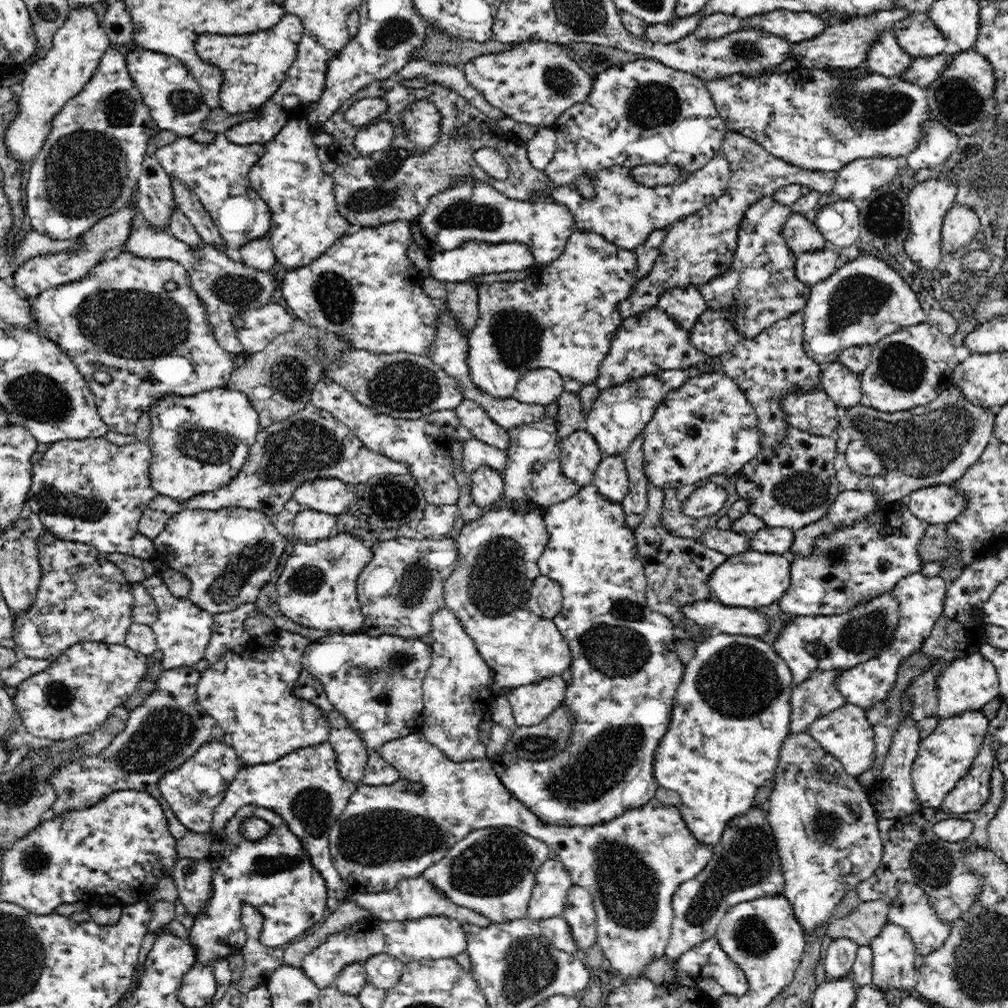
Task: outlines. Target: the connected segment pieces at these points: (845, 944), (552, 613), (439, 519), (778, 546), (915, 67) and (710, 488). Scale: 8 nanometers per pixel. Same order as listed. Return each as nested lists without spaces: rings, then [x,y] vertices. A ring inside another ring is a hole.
[[[850,939],[833,940],[826,948],[824,958],[825,980],[840,979],[848,975],[855,961],[859,946]]]
[[[541,574],[532,582],[527,605],[538,617],[553,619],[559,613],[562,601],[561,588],[556,581]]]
[[[428,504],[417,526],[421,538],[442,538],[453,529],[458,515],[457,505]]]
[[[764,527],[751,536],[751,550],[788,555],[794,545],[794,529],[788,527]]]
[[[942,53],[931,57],[913,57],[910,68],[906,68],[900,78],[910,84],[926,88],[940,74],[945,64],[951,59],[951,56]]]
[[[709,482],[701,487],[697,487],[684,500],[684,504],[680,506],[680,509],[689,517],[702,518],[722,509],[726,499],[727,494],[724,487]]]

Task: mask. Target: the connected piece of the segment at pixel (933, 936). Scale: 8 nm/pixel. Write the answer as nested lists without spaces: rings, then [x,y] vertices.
[[[910,881],[900,885],[899,893],[889,905],[887,920],[904,927],[914,941],[916,954],[927,955],[948,939],[951,922],[940,920],[932,909],[928,895]]]

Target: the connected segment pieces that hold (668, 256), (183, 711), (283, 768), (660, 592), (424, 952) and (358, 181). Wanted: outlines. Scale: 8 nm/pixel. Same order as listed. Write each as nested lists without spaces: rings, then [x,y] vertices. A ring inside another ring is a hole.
[[[728,130],[721,143],[721,152],[729,162],[729,182],[727,188],[714,203],[704,206],[702,210],[673,222],[668,227],[661,254],[655,265],[643,280],[634,283],[628,298],[619,305],[620,315],[624,319],[633,315],[648,312],[659,306],[659,298],[674,288],[696,288],[706,284],[714,277],[726,272],[733,261],[739,242],[739,224],[747,216],[747,210],[764,197],[773,194],[784,186],[806,186],[820,194],[834,189],[837,178],[836,171],[805,170],[803,167],[792,166],[782,158],[776,158],[756,144],[751,138]]]
[[[192,667],[168,670],[157,680],[155,688],[148,695],[148,698],[130,711],[126,728],[121,734],[113,738],[113,741],[104,752],[94,757],[80,757],[78,760],[61,766],[52,772],[52,780],[50,781],[55,786],[56,792],[59,792],[59,797],[56,798],[55,805],[52,806],[47,817],[53,817],[68,810],[82,810],[100,802],[101,799],[108,797],[108,794],[112,794],[112,792],[119,792],[120,790],[146,791],[159,800],[164,814],[166,814],[169,829],[175,839],[182,838],[189,830],[176,818],[170,805],[164,801],[158,784],[164,774],[178,769],[180,765],[194,757],[204,744],[212,741],[225,742],[227,740],[224,731],[220,729],[220,726],[217,726],[217,723],[208,713],[205,713],[204,707],[200,706],[197,696],[197,685],[200,678],[201,673]]]
[[[316,743],[314,746],[296,749],[274,762],[245,765],[240,769],[225,791],[224,800],[215,808],[211,831],[216,833],[224,830],[235,812],[245,804],[278,811],[284,822],[301,839],[310,854],[311,862],[326,879],[327,910],[332,913],[338,908],[338,904],[348,901],[350,894],[332,860],[328,832],[357,786],[357,783],[345,781],[340,776],[337,754],[330,743]]]
[[[649,485],[646,512],[642,516],[642,522],[633,529],[639,563],[644,569],[645,577],[648,578],[648,586],[645,590],[647,605],[651,606],[652,610],[666,615],[676,625],[680,634],[700,641],[710,634],[708,628],[687,622],[681,608],[698,601],[711,600],[708,577],[711,577],[713,570],[729,556],[704,546],[701,541],[676,537],[664,529],[660,520],[664,496],[664,489]]]
[[[432,915],[418,919],[386,920],[363,919],[350,924],[342,932],[328,936],[315,949],[307,953],[301,969],[320,989],[332,986],[339,972],[352,964],[363,964],[376,953],[386,953],[403,963],[420,959],[455,958],[467,948],[463,925],[455,918]]]
[[[395,77],[388,78],[386,81],[371,82],[360,92],[362,99],[375,96],[386,99],[387,111],[380,115],[378,120],[390,121],[396,127],[396,138],[388,148],[372,153],[368,157],[362,156],[355,149],[354,138],[361,127],[350,124],[344,118],[344,112],[356,102],[354,98],[344,102],[344,106],[338,112],[333,113],[322,123],[322,132],[332,135],[332,144],[326,148],[328,155],[338,166],[333,178],[337,210],[348,223],[375,227],[395,221],[413,222],[422,216],[434,194],[454,186],[456,180],[464,180],[464,178],[488,183],[508,199],[519,199],[524,202],[537,203],[541,199],[547,199],[551,194],[552,187],[548,175],[534,169],[528,160],[527,143],[518,139],[513,131],[503,132],[497,120],[480,113],[472,103],[458,93],[454,93],[452,89],[441,88],[441,86],[437,86],[437,89],[440,95],[428,99],[436,101],[441,114],[441,127],[438,140],[427,151],[418,151],[412,138],[406,138],[402,127],[404,110],[409,103],[416,102],[416,99],[426,98],[426,88],[416,90],[407,88],[408,100],[402,100],[402,83]],[[462,125],[467,128],[467,132],[459,136],[455,134],[455,130]],[[482,147],[492,147],[502,154],[510,167],[510,176],[507,180],[492,179],[492,176],[486,174],[477,165],[473,154]]]

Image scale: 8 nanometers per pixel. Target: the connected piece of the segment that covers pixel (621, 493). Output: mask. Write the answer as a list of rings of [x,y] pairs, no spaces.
[[[604,456],[596,469],[593,485],[606,500],[622,503],[628,494],[628,474],[624,459]]]

